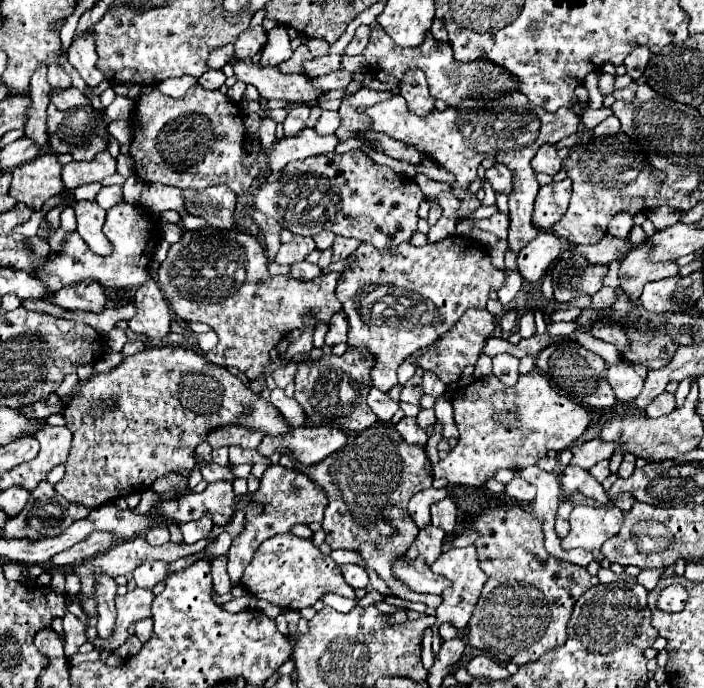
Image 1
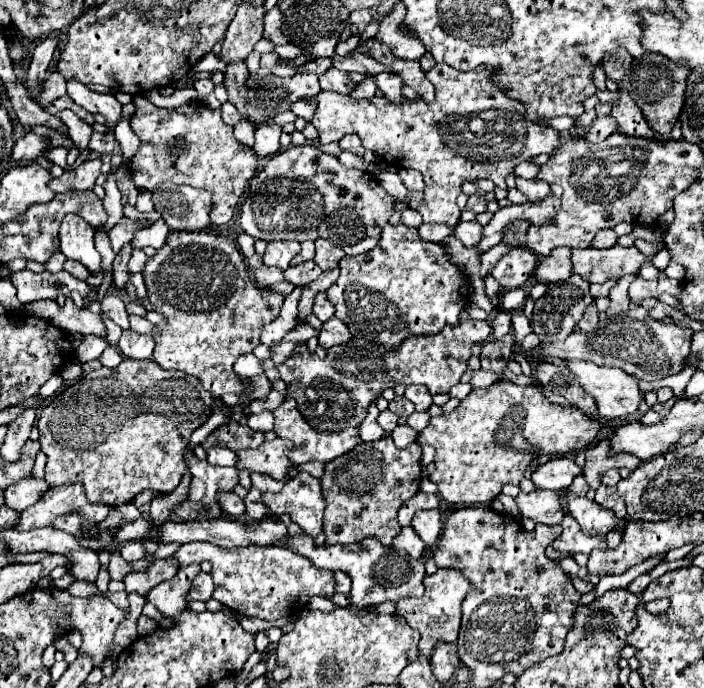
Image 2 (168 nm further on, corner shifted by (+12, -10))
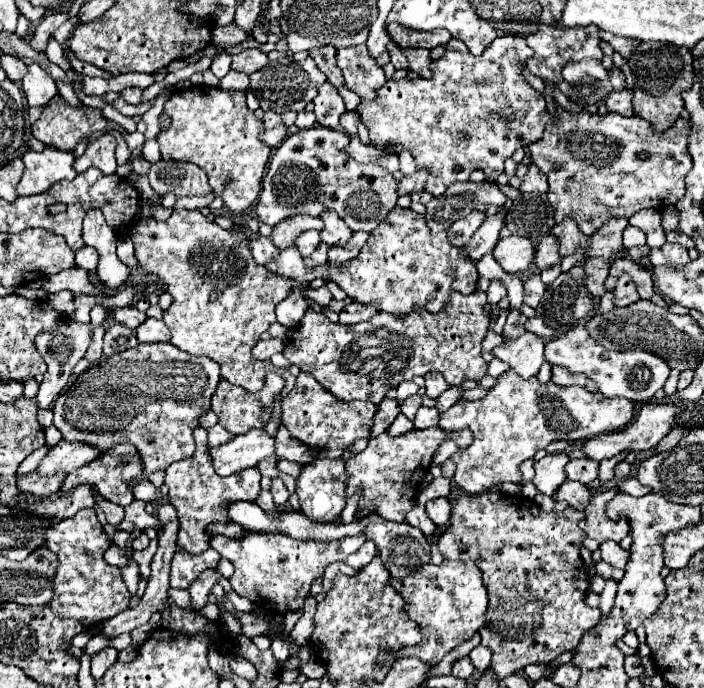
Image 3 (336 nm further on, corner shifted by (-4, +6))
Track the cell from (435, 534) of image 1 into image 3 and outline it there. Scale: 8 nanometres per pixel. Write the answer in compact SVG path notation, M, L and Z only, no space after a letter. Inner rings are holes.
M414 506L414 508L412 508L412 512L408 512L406 522L408 522L410 526L420 528L420 530L424 532L424 536L434 534L434 530L436 530L436 524L428 518L428 514L426 514L426 508L424 508L424 506Z

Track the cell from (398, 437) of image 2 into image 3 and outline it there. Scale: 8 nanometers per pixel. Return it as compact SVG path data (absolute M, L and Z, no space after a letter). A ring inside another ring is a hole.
M422 406L416 414L416 420L414 420L414 426L416 428L430 428L430 426L438 426L440 422L440 412L436 408L426 408Z

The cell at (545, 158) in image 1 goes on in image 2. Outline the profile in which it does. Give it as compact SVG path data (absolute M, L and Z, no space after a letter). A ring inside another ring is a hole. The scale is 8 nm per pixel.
M516 178L516 188L528 196L530 202L542 200L544 196L550 194L550 184L544 180L520 180Z

